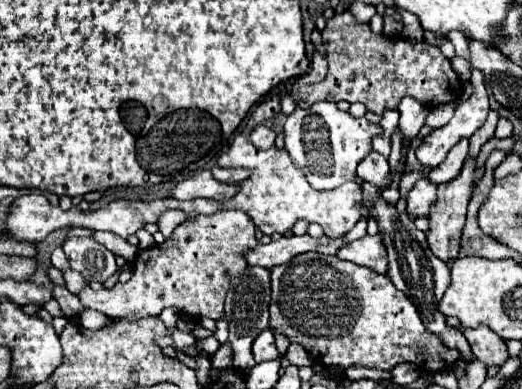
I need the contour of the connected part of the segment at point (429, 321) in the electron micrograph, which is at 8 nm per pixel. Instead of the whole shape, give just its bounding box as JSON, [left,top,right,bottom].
[369,196,473,356]

